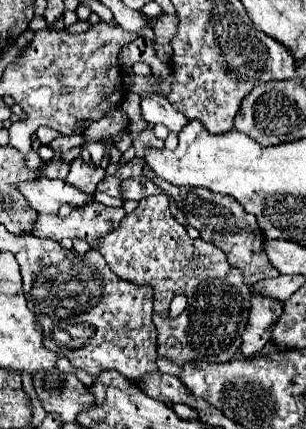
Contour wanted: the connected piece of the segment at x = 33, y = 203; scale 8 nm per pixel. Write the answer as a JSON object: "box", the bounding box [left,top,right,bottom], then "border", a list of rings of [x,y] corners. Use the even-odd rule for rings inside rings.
{"box":[17,177,93,213],"border":[[[49,177],[23,181],[17,185],[17,191],[27,199],[29,207],[33,207],[37,213],[57,213],[63,203],[73,203],[75,207],[79,207],[87,201],[93,201],[91,195],[75,191],[75,187],[71,187],[63,179]]]}

